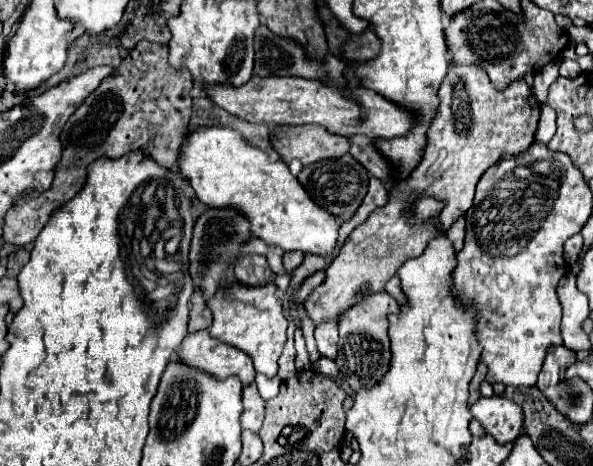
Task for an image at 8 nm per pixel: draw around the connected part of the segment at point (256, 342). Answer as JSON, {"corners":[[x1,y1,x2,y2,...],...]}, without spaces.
{"corners":[[234,280,232,284,216,290,214,296,206,298,206,304,214,316,210,334,250,354,256,372,274,376,278,372,278,358,286,344,286,328,288,328,288,322,282,314,282,300,276,298,276,284,270,282,266,286,248,286]]}

